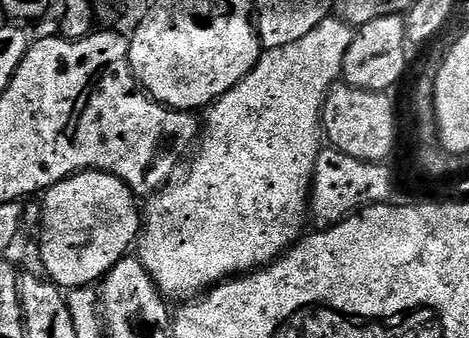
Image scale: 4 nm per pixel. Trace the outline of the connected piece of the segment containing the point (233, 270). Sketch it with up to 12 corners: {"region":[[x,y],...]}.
{"region":[[351,22],[265,50],[147,200],[138,258],[192,301],[310,223]]}

